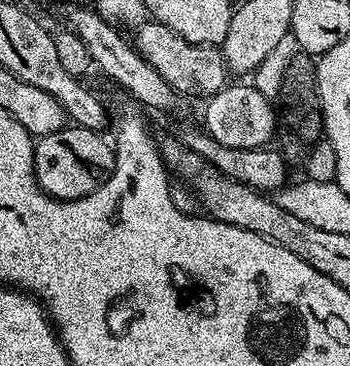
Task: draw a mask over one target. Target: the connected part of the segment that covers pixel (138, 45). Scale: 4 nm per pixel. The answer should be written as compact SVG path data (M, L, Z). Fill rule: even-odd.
M146 20L142 26L136 27L132 35L132 45L141 53L141 58L171 84L173 90L178 90L185 97L194 100L208 100L224 90L230 81L231 75L225 67L225 58L221 54L220 46L208 46L207 44L191 44L191 40L183 40L179 32L171 32L167 24L159 24L152 20Z

